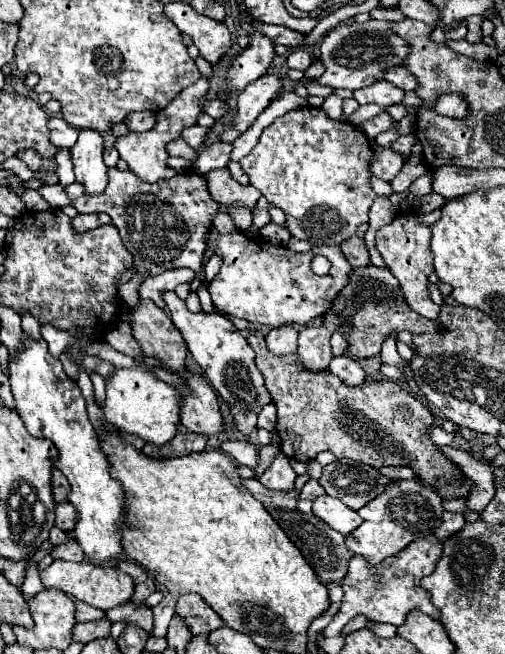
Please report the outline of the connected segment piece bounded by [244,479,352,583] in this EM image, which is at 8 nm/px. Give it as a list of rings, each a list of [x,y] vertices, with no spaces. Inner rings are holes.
[[[244,479],[244,487],[266,507],[266,511],[278,521],[278,525],[284,529],[284,533],[292,539],[292,543],[302,551],[302,555],[306,557],[306,561],[314,567],[314,571],[318,573],[318,579],[322,583],[330,583],[330,581],[338,581],[342,583],[346,571],[348,571],[348,559],[352,557],[352,553],[346,549],[344,545],[344,535],[330,529],[322,519],[318,519],[316,515],[304,515],[298,507],[298,489],[290,489],[290,491],[272,491],[268,487],[264,487],[258,479]]]

